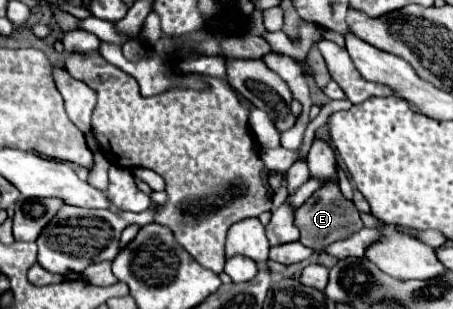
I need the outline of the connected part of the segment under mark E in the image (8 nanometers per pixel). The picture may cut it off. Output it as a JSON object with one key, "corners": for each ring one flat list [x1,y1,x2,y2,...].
{"corners":[[334,179,332,183,324,185,320,191,316,191,308,201,306,205,302,205,296,215,294,215,294,225,298,225,298,231,300,231,300,243,310,247,310,249,326,249,330,243,338,241,338,239,344,239,344,237,350,237,352,233,356,233,358,229,364,227,362,219,360,219,360,213,356,211,354,203,352,201,346,201,344,195,340,193,340,187,338,187,338,179]]}

